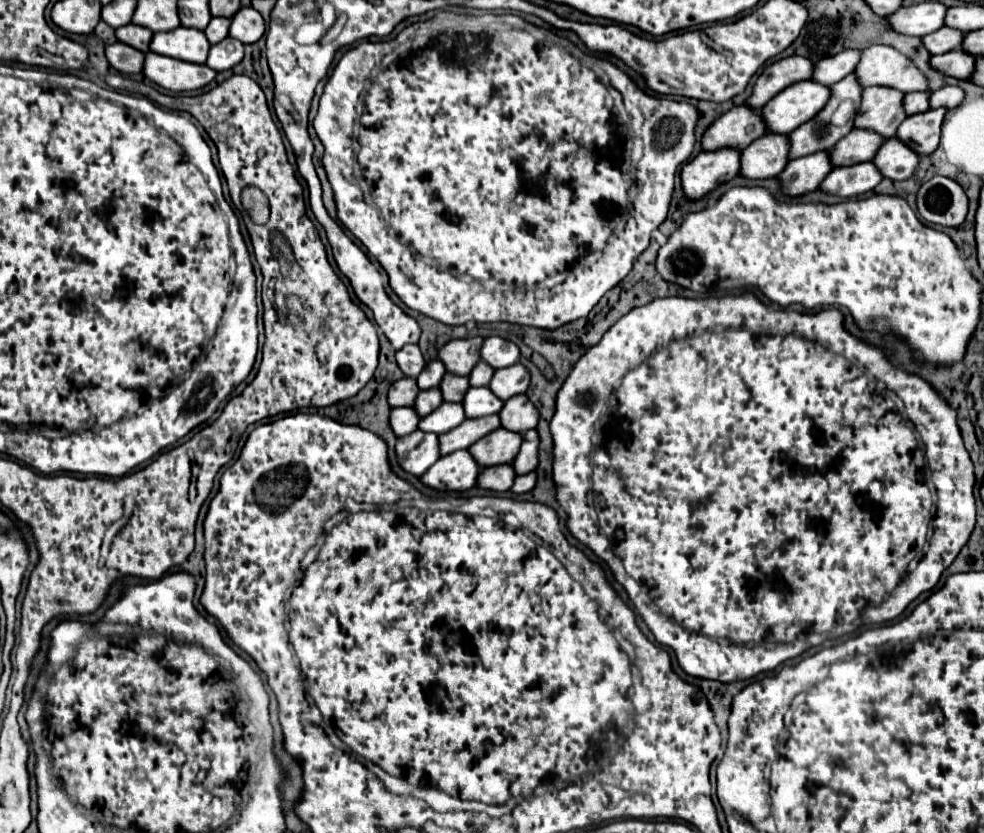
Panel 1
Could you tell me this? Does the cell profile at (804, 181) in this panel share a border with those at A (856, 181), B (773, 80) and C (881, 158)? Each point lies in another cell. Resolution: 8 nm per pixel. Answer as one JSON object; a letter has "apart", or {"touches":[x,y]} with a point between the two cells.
{"A":{"touches":[824,177]},"B":"apart","C":"apart"}

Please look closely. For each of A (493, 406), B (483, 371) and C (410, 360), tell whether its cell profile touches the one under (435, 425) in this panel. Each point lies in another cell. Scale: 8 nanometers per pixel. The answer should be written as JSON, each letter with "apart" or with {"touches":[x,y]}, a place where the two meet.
{"A":{"touches":[463,410]},"B":"apart","C":"apart"}

